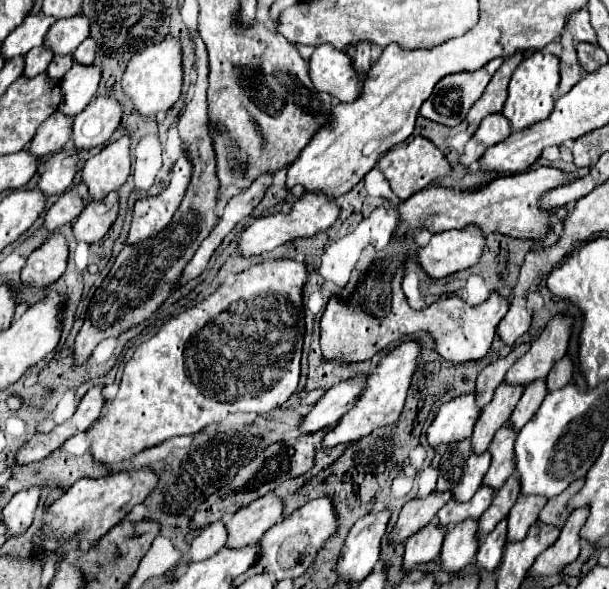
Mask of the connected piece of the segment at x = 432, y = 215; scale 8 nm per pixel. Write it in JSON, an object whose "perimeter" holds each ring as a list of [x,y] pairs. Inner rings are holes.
{"perimeter":[[[539,167],[529,173],[497,177],[495,181],[491,181],[479,191],[453,191],[439,185],[431,185],[415,193],[413,197],[409,197],[397,207],[399,223],[395,227],[393,237],[403,239],[407,235],[413,235],[419,229],[427,229],[429,233],[439,233],[445,229],[461,229],[467,225],[477,225],[485,237],[491,233],[511,235],[517,239],[541,237],[545,233],[545,221],[549,219],[549,215],[539,211],[537,207],[539,197],[543,195],[543,191],[555,189],[563,183],[569,183],[571,179],[573,177],[569,173],[563,173],[559,169]]]}

